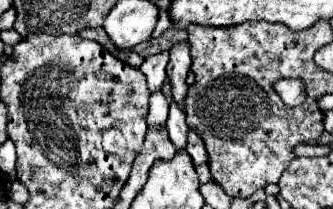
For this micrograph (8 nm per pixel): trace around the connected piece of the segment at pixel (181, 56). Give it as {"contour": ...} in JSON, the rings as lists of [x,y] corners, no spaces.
{"contour":[[[178,43],[170,51],[170,63],[168,63],[168,79],[172,85],[172,99],[174,103],[184,109],[184,101],[188,95],[188,85],[186,85],[186,75],[190,71],[190,53],[188,53],[188,43]]]}

